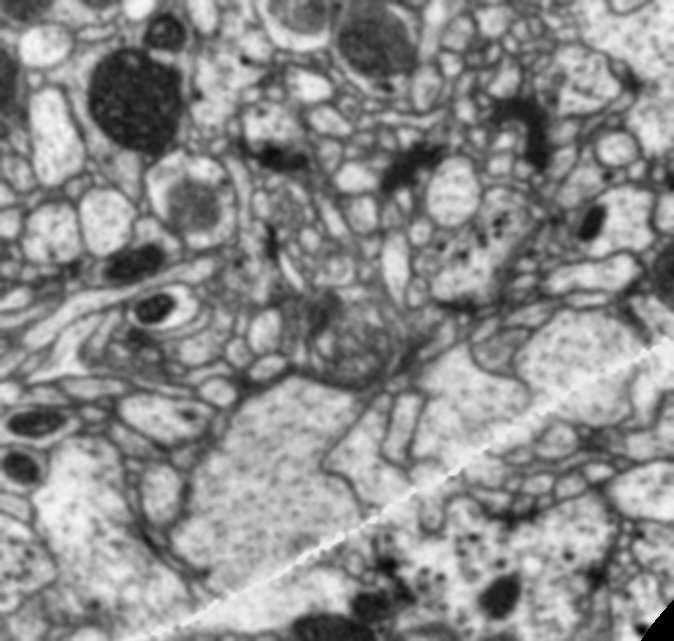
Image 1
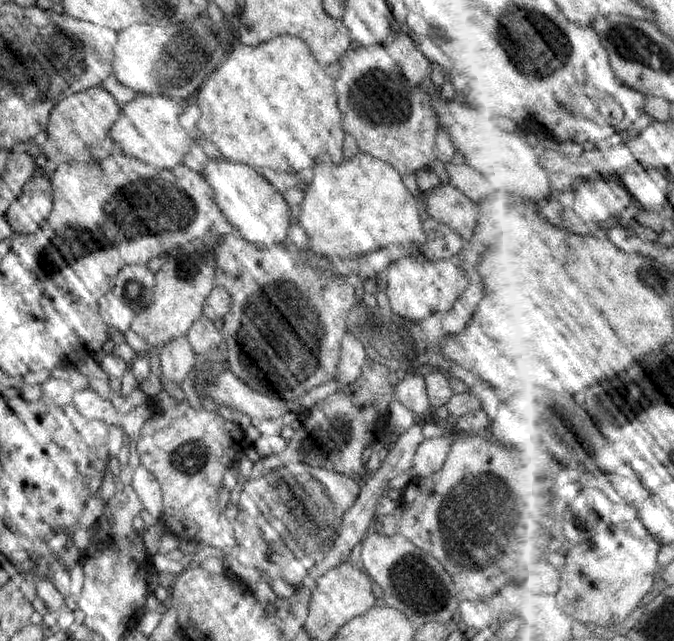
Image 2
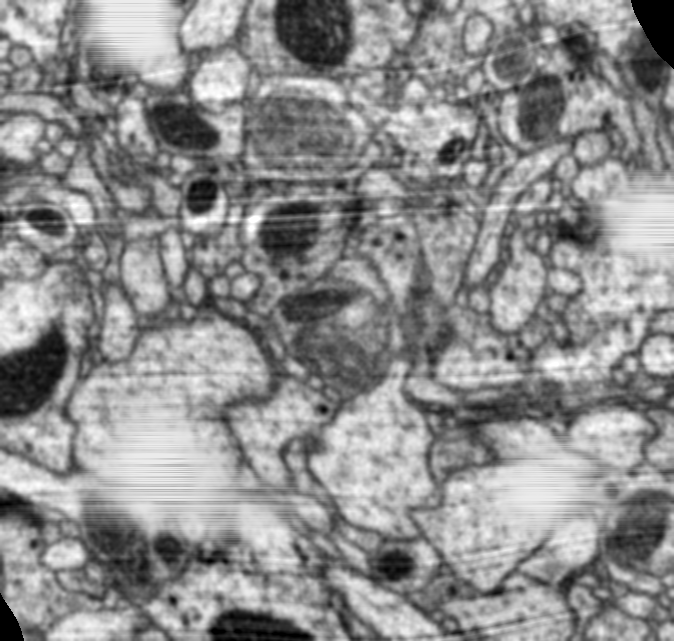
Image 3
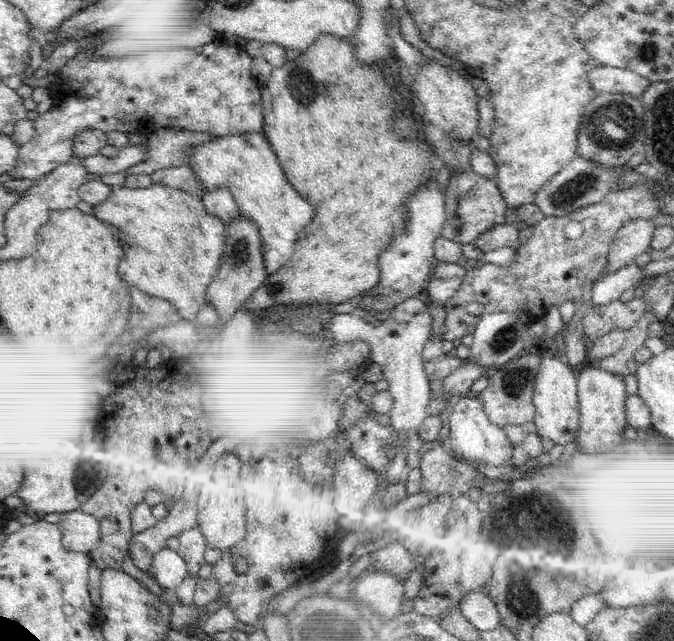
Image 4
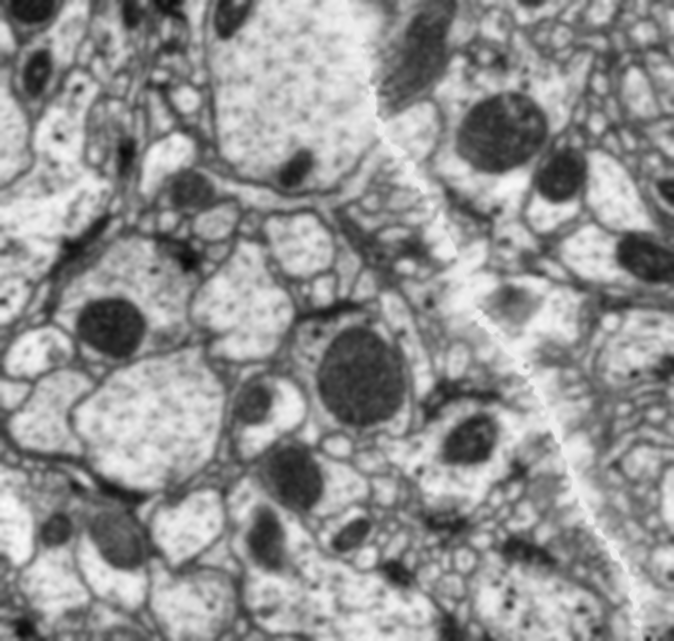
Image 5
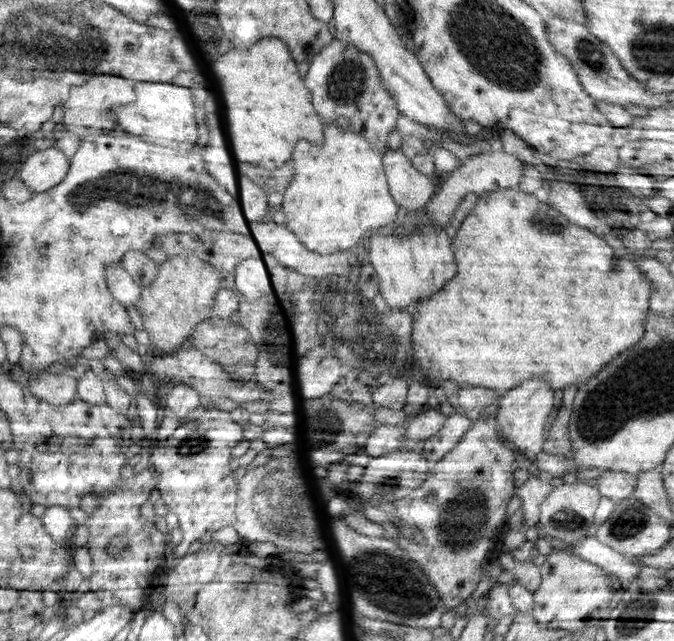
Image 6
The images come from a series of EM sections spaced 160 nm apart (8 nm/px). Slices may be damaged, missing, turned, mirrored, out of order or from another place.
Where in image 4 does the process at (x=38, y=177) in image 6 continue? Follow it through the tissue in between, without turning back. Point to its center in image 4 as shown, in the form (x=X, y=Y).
(x=80, y=530)

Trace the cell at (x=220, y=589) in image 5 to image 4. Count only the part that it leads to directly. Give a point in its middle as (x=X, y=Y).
(x=0, y=477)

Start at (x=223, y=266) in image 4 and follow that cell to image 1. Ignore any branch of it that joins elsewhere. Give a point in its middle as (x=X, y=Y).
(x=406, y=406)

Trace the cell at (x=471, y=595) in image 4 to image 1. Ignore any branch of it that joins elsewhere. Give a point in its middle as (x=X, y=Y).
(x=204, y=14)

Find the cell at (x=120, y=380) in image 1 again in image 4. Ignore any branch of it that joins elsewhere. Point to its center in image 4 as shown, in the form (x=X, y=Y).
(x=499, y=236)

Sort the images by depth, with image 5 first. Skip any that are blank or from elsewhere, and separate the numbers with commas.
5, 2, 6, 3, 1, 4

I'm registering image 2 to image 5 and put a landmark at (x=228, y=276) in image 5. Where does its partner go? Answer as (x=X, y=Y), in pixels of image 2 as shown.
(x=412, y=215)

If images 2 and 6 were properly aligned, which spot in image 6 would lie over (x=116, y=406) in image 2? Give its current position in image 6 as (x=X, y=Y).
(x=129, y=401)

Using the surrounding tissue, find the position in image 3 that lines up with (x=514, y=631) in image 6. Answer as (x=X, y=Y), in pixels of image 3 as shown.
(x=51, y=115)

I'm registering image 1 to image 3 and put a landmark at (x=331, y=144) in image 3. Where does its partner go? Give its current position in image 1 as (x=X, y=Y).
(x=219, y=193)

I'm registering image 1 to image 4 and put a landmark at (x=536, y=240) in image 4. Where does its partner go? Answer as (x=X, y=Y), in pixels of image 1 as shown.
(x=102, y=383)

